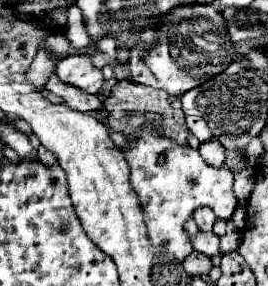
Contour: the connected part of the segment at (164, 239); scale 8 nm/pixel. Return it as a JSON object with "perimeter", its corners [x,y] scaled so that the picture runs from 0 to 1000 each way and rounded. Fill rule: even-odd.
{"perimeter":[[[586,402],[541,409],[549,430],[534,437],[519,479],[481,493],[481,514],[459,521],[459,542],[489,577],[489,640],[534,717],[563,850],[601,857],[616,878],[683,913],[683,899],[698,899],[698,885],[720,878],[683,780],[713,766],[728,724],[772,717],[825,766],[854,766],[869,752],[884,724],[884,696],[869,682],[869,612],[847,584],[810,591],[772,577],[735,521],[601,479],[593,444],[563,437],[563,416],[593,416]],[[601,542],[616,549],[608,577],[593,577]]]}

